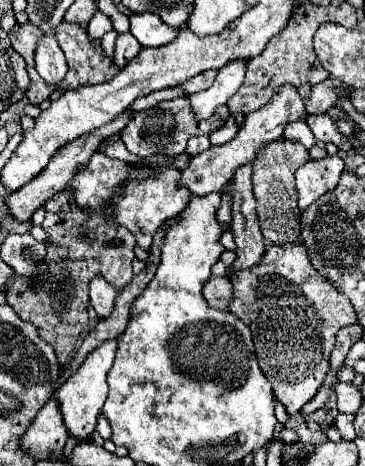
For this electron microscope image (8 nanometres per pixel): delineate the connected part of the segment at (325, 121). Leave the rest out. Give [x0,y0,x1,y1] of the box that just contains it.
[307,115,345,145]

